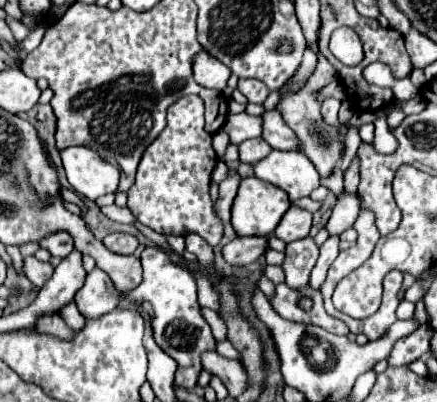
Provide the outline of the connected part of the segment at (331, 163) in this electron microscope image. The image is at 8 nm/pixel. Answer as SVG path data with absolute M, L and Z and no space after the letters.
M319 53L315 71L309 75L305 85L299 91L289 91L287 85L283 85L281 87L281 101L275 107L281 113L281 117L285 119L285 123L295 131L295 135L301 143L301 153L307 155L307 159L315 165L315 169L319 171L321 177L329 177L331 171L337 167L337 163L341 159L341 143L337 143L337 131L333 131L333 127L329 127L323 121L321 111L319 111L321 107L319 107L319 101L317 101L319 89L333 81L333 73L337 73L335 67Z

